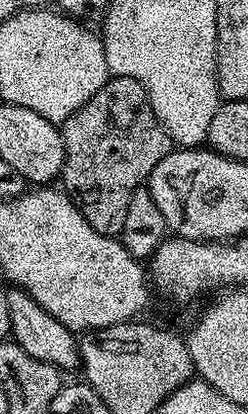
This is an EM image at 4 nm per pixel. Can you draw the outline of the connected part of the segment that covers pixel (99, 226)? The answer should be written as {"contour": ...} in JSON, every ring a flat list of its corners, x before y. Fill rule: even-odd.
{"contour":[[109,77,97,94,64,119,62,133,63,189,94,232,119,236,130,196,147,183,158,160,174,149,172,137,154,116,146,88,133,78]]}

